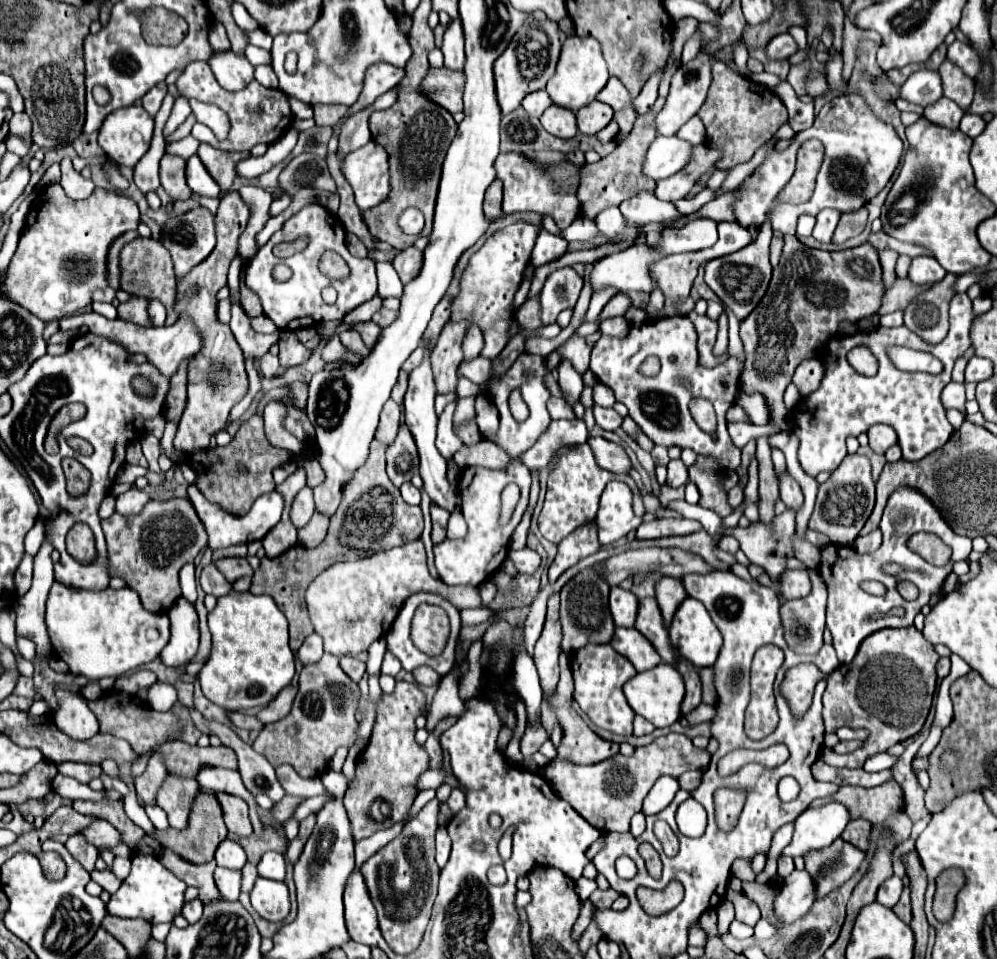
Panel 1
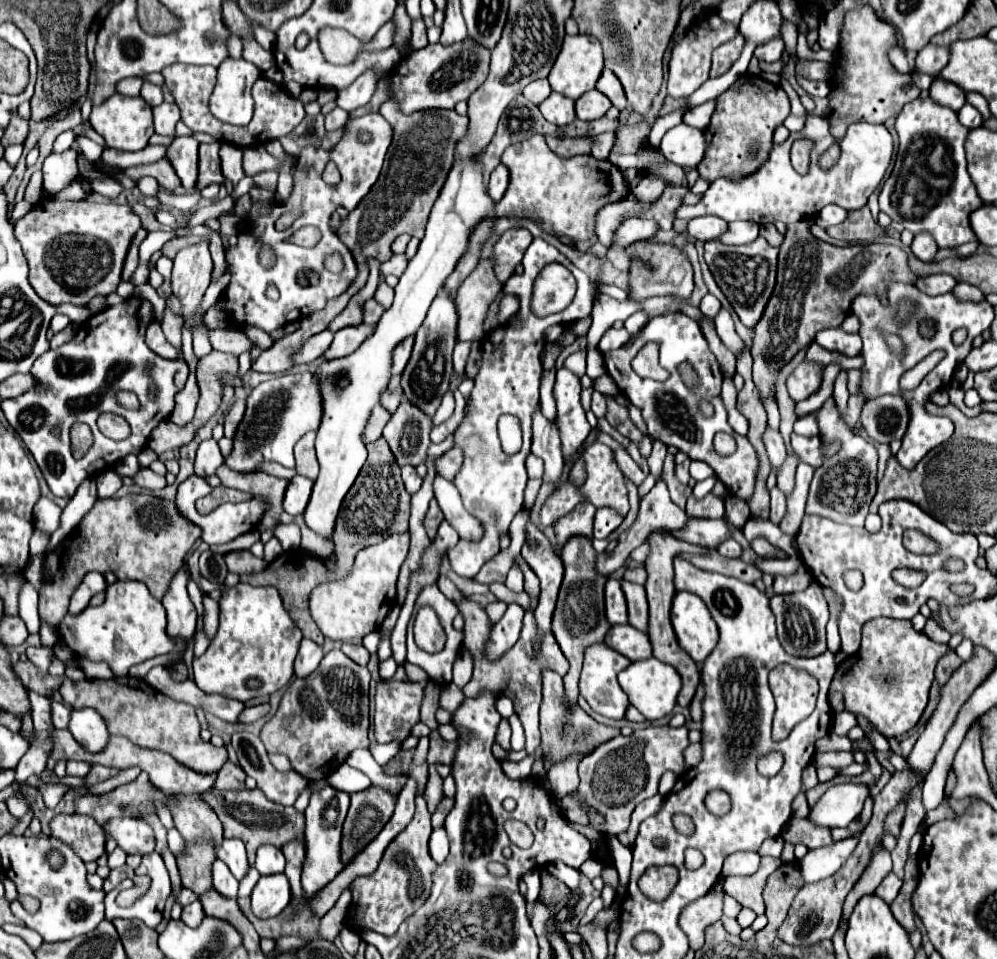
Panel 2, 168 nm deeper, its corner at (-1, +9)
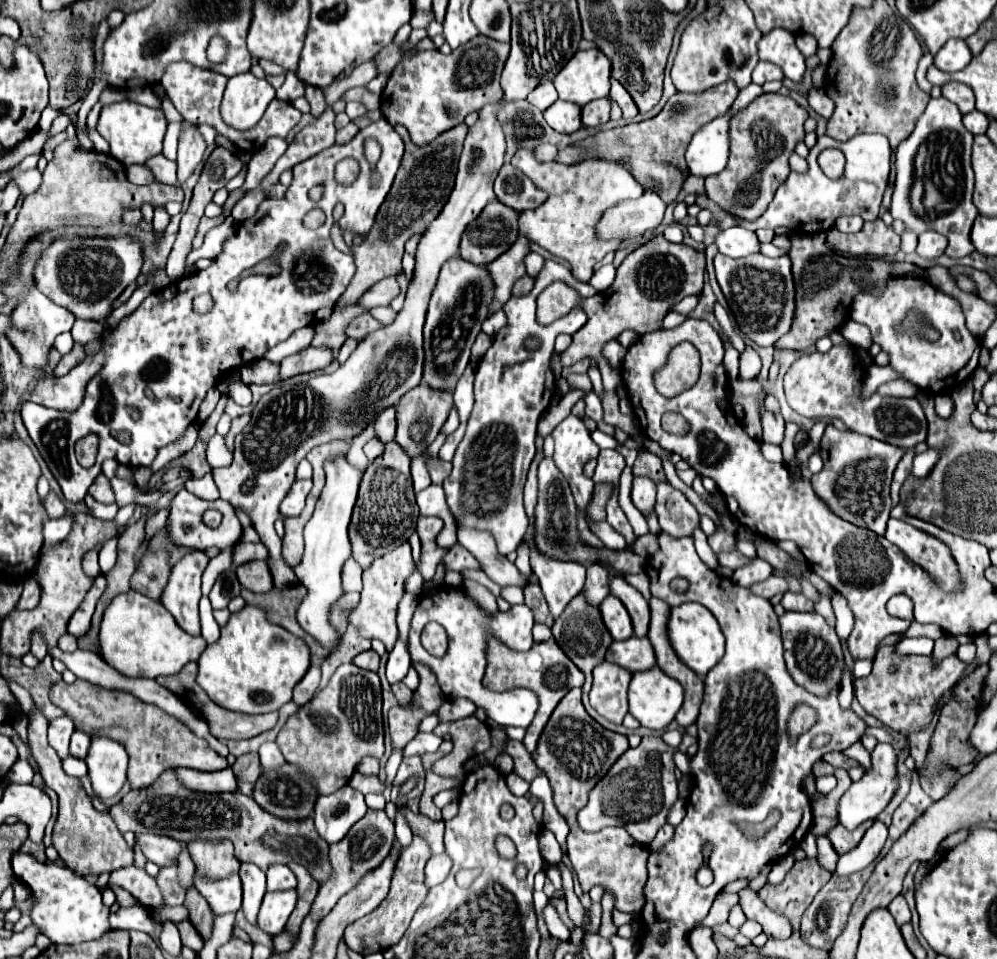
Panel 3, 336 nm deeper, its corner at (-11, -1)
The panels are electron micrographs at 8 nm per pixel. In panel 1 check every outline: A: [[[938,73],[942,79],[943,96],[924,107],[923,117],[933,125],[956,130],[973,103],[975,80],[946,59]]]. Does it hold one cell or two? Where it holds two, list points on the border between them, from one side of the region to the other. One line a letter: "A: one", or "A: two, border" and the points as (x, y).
A: two, border (943, 96), (945, 95), (952, 99), (966, 111)

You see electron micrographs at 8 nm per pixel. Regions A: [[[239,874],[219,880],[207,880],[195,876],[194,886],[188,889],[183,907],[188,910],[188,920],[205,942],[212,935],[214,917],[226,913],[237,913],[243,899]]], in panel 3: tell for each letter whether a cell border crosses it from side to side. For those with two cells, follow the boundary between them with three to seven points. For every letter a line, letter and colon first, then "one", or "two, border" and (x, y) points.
A: two, border (194, 885), (207, 902), (213, 917)

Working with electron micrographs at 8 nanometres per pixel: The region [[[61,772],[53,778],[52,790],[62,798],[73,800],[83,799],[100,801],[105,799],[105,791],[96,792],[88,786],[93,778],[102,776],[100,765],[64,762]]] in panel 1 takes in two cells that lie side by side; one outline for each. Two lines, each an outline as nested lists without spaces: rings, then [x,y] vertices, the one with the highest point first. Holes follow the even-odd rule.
[[[64,762],[60,767],[61,773],[64,776],[75,778],[81,784],[88,785],[93,778],[100,778],[102,776],[102,769],[100,765]]]
[[[61,772],[53,778],[52,790],[59,794],[59,796],[62,796],[62,798],[69,799],[70,802],[78,799],[92,801],[105,799],[104,790],[96,792],[92,790],[90,786],[81,784],[81,782],[75,780],[75,778],[64,776]]]

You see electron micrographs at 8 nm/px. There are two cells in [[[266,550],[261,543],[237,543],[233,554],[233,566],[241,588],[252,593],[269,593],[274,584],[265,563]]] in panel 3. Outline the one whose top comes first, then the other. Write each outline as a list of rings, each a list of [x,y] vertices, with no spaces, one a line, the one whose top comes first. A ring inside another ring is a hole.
[[[237,543],[233,554],[233,566],[249,561],[265,560],[266,550],[261,543]]]
[[[265,560],[249,561],[234,568],[241,588],[257,594],[269,593],[274,588]]]

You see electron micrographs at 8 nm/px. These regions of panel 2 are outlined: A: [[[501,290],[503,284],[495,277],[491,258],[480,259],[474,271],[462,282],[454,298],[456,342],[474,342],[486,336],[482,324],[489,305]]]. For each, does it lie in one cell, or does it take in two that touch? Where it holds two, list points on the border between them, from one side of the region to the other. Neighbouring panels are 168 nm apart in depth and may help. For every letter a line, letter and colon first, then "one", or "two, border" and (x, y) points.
A: one

